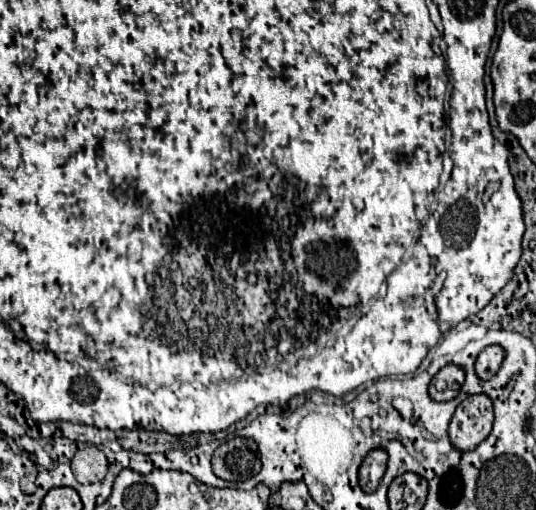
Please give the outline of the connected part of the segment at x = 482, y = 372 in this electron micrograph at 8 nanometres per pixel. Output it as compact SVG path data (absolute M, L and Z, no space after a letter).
M497 345L485 347L485 349L479 353L477 361L475 361L475 373L477 373L477 377L479 377L481 381L489 381L489 379L499 371L503 355L505 355L505 353L503 353L501 347L497 347Z

